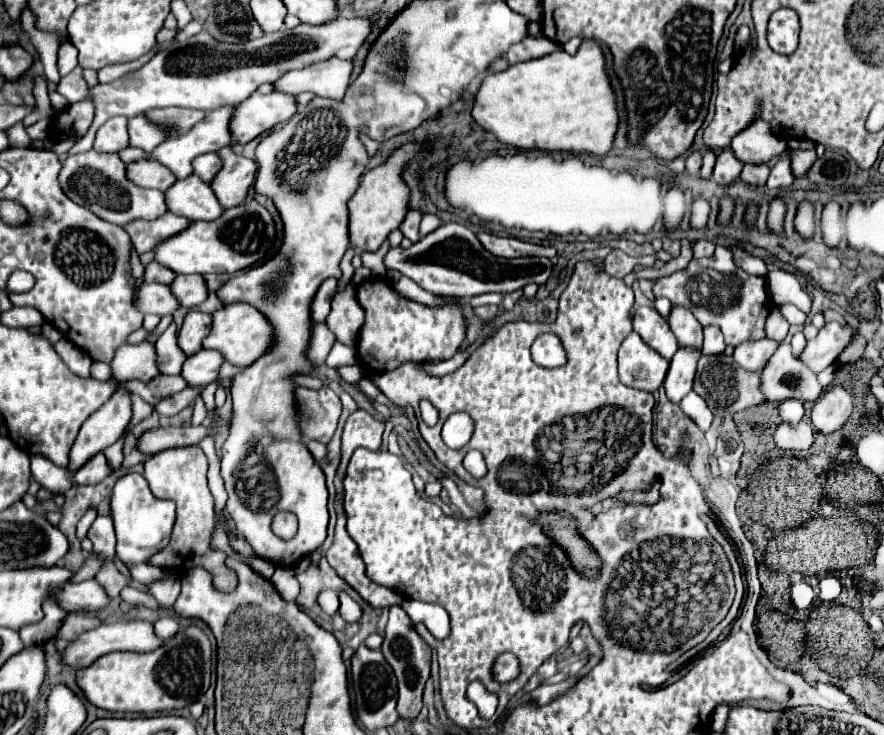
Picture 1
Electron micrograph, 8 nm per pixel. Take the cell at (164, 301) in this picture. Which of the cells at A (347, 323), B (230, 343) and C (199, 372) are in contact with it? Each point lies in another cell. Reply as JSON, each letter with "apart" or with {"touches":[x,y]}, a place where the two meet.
{"A":"apart","B":"apart","C":"apart"}

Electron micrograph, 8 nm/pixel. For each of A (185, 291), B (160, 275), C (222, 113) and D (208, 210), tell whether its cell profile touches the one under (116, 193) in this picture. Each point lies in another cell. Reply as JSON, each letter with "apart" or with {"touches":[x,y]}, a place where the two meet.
{"A":"apart","B":"apart","C":{"touches":[121,158]},"D":{"touches":[165,202]}}

